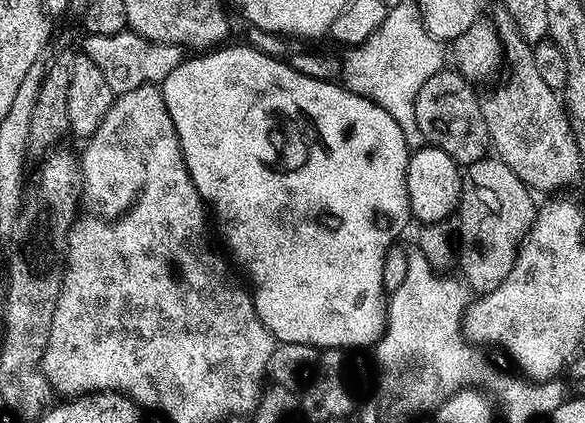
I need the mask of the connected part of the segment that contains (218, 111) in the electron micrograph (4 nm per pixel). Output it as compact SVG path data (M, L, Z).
M226 45L224 48L214 48L208 52L198 53L196 56L189 56L193 58L186 57L173 69L171 76L167 76L159 83L161 95L167 104L167 112L171 112L171 120L175 124L175 132L179 136L179 144L181 145L181 151L185 157L185 163L189 169L191 180L195 184L199 196L204 200L206 207L211 211L212 217L213 214L217 217L217 226L221 229L221 234L225 237L225 242L229 245L230 252L237 257L238 264L249 273L249 278L253 281L251 293L253 296L253 306L257 309L257 319L270 330L277 342L298 342L299 344L307 344L308 346L318 348L372 347L381 338L381 333L385 331L385 315L387 313L387 302L383 297L383 264L385 263L385 254L390 246L394 245L400 239L397 237L404 232L405 225L411 222L409 197L407 196L407 180L405 179L407 168L409 167L411 148L405 142L405 137L399 128L399 124L395 124L395 120L391 120L391 116L387 116L387 112L383 112L383 108L379 108L369 98L364 98L353 93L352 90L338 84L336 81L324 82L323 80L315 80L311 76L303 76L303 72L295 72L295 68L291 68L288 61L282 60L280 57L272 54L264 54L263 51L254 48L252 45L244 45Z

